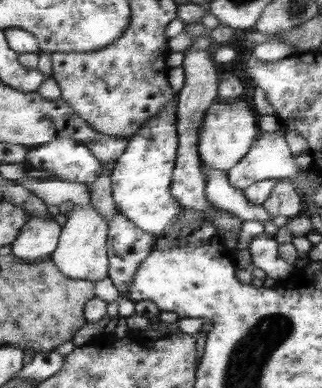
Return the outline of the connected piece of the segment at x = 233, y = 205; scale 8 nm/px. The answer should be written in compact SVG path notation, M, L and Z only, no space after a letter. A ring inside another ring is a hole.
M203 167L207 179L207 197L213 207L227 211L240 220L257 220L267 222L272 216L260 205L249 204L243 191L231 187L225 173L207 171Z

